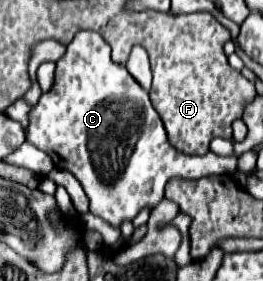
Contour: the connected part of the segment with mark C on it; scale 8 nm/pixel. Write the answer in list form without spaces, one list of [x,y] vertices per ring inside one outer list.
[[[93,31],[77,33],[75,39],[67,45],[67,53],[57,61],[53,89],[41,95],[29,119],[31,123],[27,141],[45,151],[57,169],[73,173],[89,197],[91,213],[117,229],[123,221],[133,221],[141,209],[153,209],[157,203],[161,203],[165,185],[171,177],[201,179],[207,175],[233,173],[237,167],[235,157],[219,157],[215,153],[207,153],[205,157],[191,157],[175,151],[167,141],[165,127],[159,113],[151,105],[147,91],[131,77],[125,65],[111,61],[111,47],[101,35]]]

